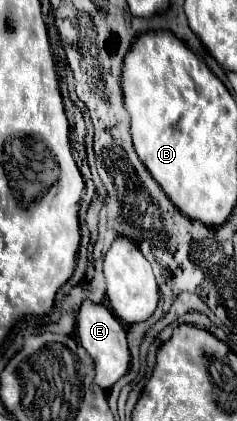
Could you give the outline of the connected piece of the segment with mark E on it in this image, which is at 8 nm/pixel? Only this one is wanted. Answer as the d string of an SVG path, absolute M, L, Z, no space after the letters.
M83 301L79 307L77 315L77 339L85 347L85 351L91 355L93 365L95 365L95 379L93 383L99 385L101 389L111 389L129 369L129 349L127 349L127 339L125 339L125 327L121 321L105 307L105 305L95 305L91 301Z

